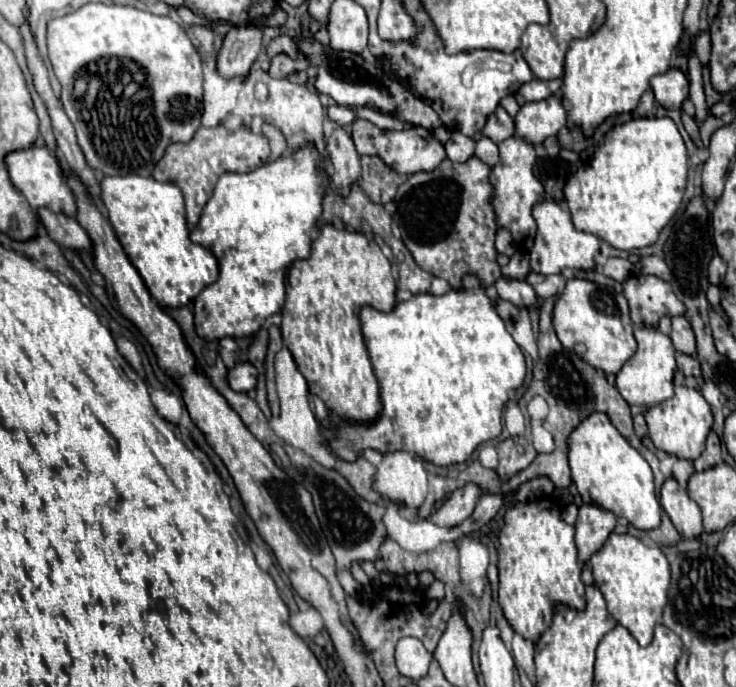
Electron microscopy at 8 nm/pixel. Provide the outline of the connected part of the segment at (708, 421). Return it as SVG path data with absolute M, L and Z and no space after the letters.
M676 386L676 392L670 400L646 410L646 422L648 422L648 430L650 430L650 440L654 442L654 446L658 450L668 452L676 458L696 460L704 450L704 444L712 430L714 418L712 418L708 402L704 400L704 396L698 390L688 388L688 386Z

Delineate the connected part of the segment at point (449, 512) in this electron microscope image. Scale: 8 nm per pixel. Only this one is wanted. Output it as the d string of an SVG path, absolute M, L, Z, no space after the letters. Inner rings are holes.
M466 484L464 488L454 490L446 498L446 502L434 514L430 514L428 520L434 522L436 526L444 526L444 528L458 526L474 512L474 506L476 506L480 494L482 494L482 490L476 484Z

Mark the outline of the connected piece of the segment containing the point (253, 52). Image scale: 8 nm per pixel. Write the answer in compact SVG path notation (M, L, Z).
M256 22L246 28L230 28L218 52L216 70L222 78L248 76L256 58L262 52L262 32Z

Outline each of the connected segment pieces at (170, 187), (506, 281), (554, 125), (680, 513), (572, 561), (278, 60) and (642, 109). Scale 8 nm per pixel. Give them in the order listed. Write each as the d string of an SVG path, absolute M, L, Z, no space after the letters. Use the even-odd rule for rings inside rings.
M128 174L106 176L100 182L100 188L104 208L120 244L160 306L186 306L200 294L202 288L218 280L220 272L216 256L190 240L184 198L176 184L158 182L152 176L144 178Z
M500 278L500 280L496 280L494 286L502 300L508 300L518 308L534 308L538 304L534 288L526 282L512 280L512 278Z
M558 96L546 100L528 102L520 108L514 118L516 136L524 138L530 144L542 144L546 138L552 138L566 126L566 112Z
M674 478L664 482L660 502L682 538L700 538L702 534L700 508L690 500L688 492L676 484Z
M538 500L530 504L514 504L506 510L498 546L498 600L504 618L516 634L536 644L542 632L552 624L558 604L582 610L586 598L580 570L574 526L560 518L560 510L554 502Z
M278 54L272 58L270 70L268 70L268 74L272 78L286 78L290 72L294 72L294 60L292 58L288 58L286 54Z
M646 90L646 92L642 94L642 98L640 98L638 108L634 110L634 116L648 116L648 114L652 112L654 106L656 106L656 102L654 102L654 94L652 94L650 90Z

